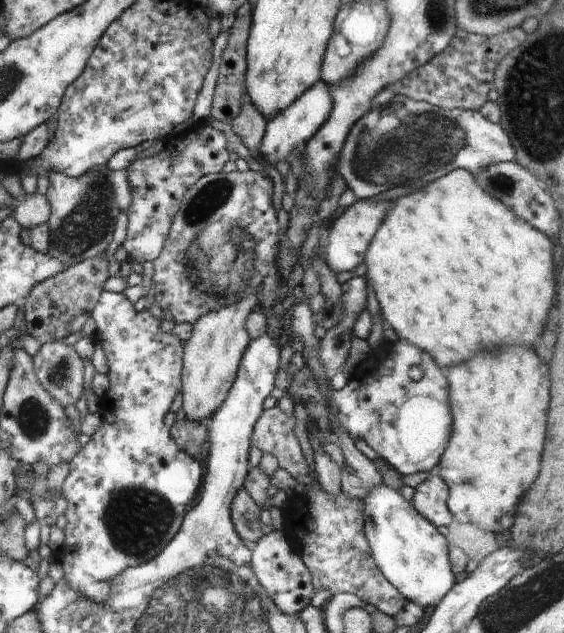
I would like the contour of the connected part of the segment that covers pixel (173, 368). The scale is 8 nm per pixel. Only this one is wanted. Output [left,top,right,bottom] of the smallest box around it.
[61,291,205,602]

